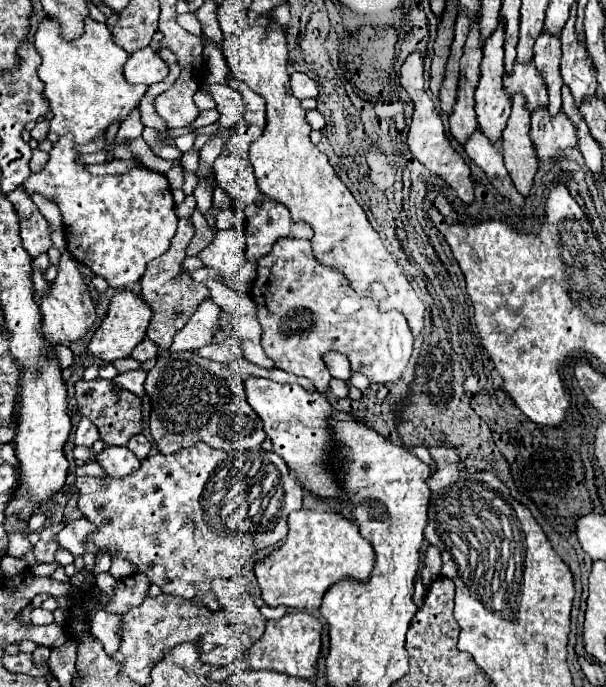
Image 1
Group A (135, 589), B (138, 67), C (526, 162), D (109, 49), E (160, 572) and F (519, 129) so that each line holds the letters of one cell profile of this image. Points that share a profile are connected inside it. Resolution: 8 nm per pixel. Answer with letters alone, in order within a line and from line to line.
A
B
C F
D
E

